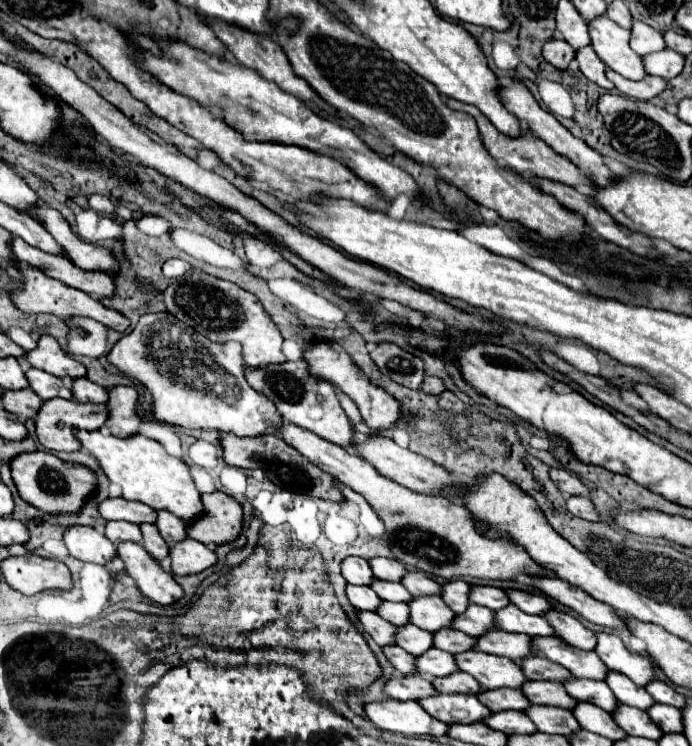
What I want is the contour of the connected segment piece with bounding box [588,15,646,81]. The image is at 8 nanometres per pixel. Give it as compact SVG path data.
M606 15L588 23L592 47L598 57L626 79L640 81L646 77L642 57L630 49L630 31L616 25Z

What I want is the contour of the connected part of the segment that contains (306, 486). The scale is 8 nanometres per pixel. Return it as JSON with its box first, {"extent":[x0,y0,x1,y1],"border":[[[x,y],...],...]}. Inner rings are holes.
{"extent":[222,433,336,495],"border":[[[222,433],[222,447],[224,447],[224,461],[228,465],[266,471],[266,477],[274,485],[278,485],[286,491],[300,493],[300,495],[312,495],[314,489],[320,489],[320,491],[336,489],[336,481],[332,475],[318,469],[304,455],[300,455],[292,445],[288,445],[284,439],[280,439],[276,435],[272,435],[272,437],[232,437],[228,433]]]}

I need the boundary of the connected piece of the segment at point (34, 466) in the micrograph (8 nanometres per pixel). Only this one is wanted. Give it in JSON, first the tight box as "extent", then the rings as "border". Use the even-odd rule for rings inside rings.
{"extent":[12,451,98,515],"border":[[[46,451],[24,453],[22,457],[12,459],[12,479],[18,487],[20,497],[26,503],[50,515],[80,513],[82,507],[92,497],[92,493],[96,491],[96,483],[98,483],[96,475],[88,467],[80,463],[72,463],[72,461],[62,461],[56,455]]]}

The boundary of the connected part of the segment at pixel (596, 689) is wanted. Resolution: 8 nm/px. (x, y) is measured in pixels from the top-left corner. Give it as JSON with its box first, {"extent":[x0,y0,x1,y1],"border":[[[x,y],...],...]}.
{"extent":[564,679,620,713],"border":[[[572,679],[572,681],[564,683],[564,687],[566,687],[568,693],[572,693],[572,697],[576,697],[578,701],[594,703],[594,705],[606,709],[608,713],[614,713],[614,711],[620,707],[620,701],[616,699],[616,695],[612,693],[612,689],[610,689],[604,681]]]}

